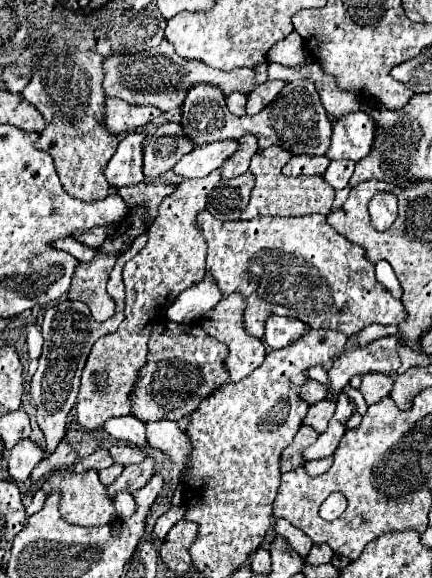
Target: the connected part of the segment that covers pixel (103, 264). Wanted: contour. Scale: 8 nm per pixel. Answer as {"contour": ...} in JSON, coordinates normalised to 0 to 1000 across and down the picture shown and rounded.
{"contour":[[[225,441],[211,455],[183,455],[164,497],[155,503],[160,517],[178,517],[206,528],[220,555],[243,555],[266,542],[266,521],[248,521],[248,479],[271,452],[271,441]]]}

